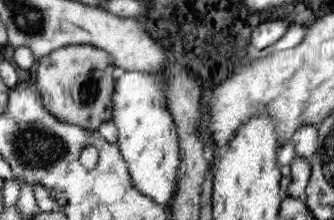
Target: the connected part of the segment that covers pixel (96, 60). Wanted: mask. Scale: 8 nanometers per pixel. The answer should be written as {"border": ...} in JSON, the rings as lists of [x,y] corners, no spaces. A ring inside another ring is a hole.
{"border":[[[86,44],[63,46],[40,58],[32,71],[42,108],[60,122],[96,130],[111,119],[111,94],[119,72],[106,51]]]}

